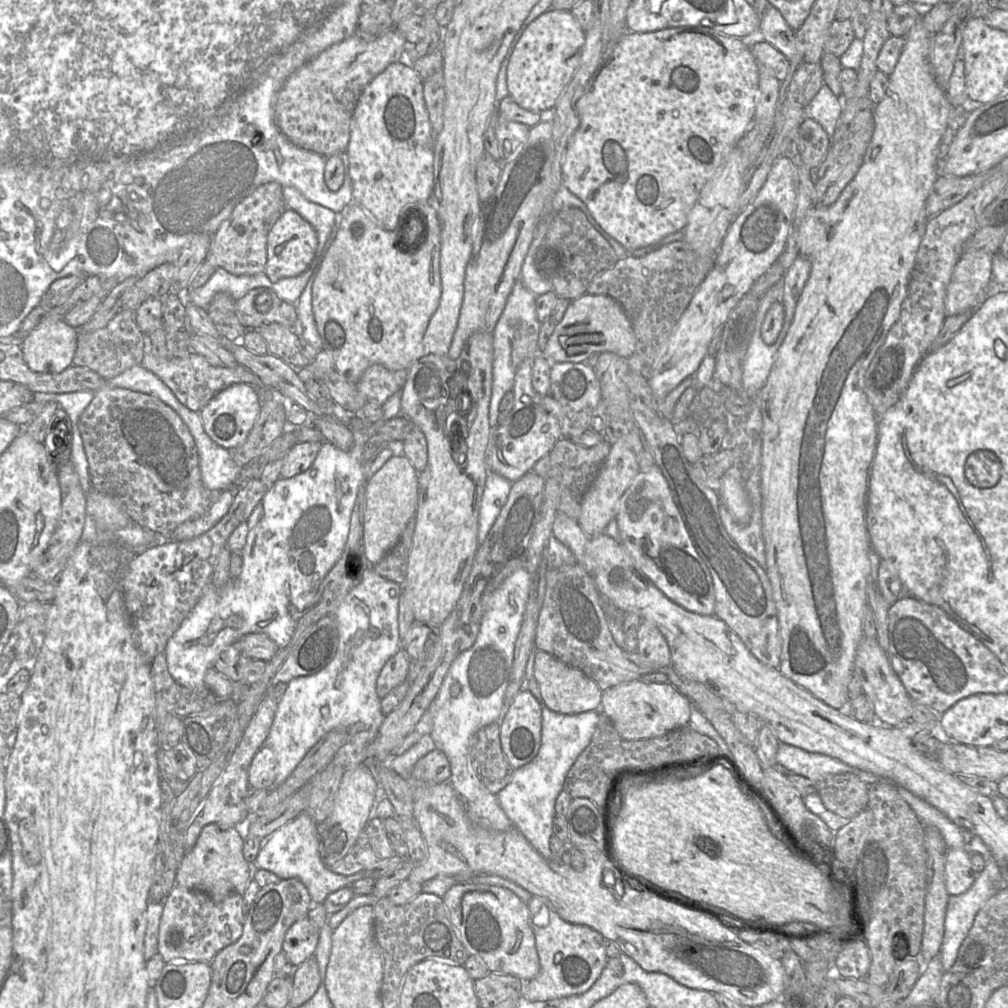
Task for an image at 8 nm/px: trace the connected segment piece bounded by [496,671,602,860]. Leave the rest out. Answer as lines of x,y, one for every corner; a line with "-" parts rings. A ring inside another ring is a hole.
533,671
533,677
529,680
526,680
525,678
523,678
523,690
528,690
529,692
531,692
531,694
537,699
538,703
541,706
541,710
542,710
542,733
541,733
541,745
539,748
539,751
537,753
537,755
535,756
535,758
530,761
528,764
515,769
514,774
510,780
510,782
496,795
497,796
497,800
498,803
500,805
500,807
502,808
502,810
504,811
504,813
506,814
506,816
509,818
509,820
512,822
513,826
529,841
529,843
541,854
543,855
545,858
547,859
551,859
553,860
553,858
551,857
551,851
550,851
550,847
549,847
549,841
550,838
553,835
553,819
555,817
555,811
554,811
554,806
555,806
555,802
556,799
559,795
559,793
564,790
564,784
565,784
565,779
567,776
568,771
570,770
570,768
572,767
572,765
574,764
574,762
576,761
577,757
580,755
580,753
588,746
588,744
591,741
591,738
593,736
593,733
596,729
597,723
600,719
601,716
601,711
600,709
598,711
587,711
587,712
583,712
583,713
579,713
579,714
561,714
561,713
557,713
552,711
544,702
542,696
541,696
541,692
539,689
539,685
537,683
537,680
534,677
534,671

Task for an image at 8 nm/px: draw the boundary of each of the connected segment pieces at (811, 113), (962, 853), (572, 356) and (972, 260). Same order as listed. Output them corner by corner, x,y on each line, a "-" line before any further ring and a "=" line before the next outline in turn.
824,83
813,99
804,106
804,116
818,122
832,139
842,111
843,97
836,96
=
948,849
945,864
946,890
949,896
966,892
977,878
970,853
965,849
=
584,293
571,301
542,354
551,362
586,362
593,354
613,352
628,359
636,349
632,324
623,307
607,295
=
964,252
946,289
947,317
976,310
987,299
992,274
992,256
986,252

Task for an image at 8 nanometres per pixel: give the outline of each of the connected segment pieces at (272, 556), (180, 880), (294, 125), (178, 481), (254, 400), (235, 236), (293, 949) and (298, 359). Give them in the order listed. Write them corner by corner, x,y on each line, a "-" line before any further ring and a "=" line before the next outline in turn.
359,431
352,434
354,442
347,451
330,442
322,442
315,460
305,472
291,478
279,478
255,507
246,520
248,535
241,552
241,573
221,589
209,582
198,603
167,643
164,652
168,671
178,684
190,689
207,688
204,684
206,672
213,668
222,651
245,635
264,634
278,647
288,645
298,619
310,606
320,584
344,550
358,490
366,485
364,466
359,458
371,437
=
217,824
206,825
192,849
186,851
177,872
176,884
207,894
221,902
232,893
243,895
251,881
251,863
243,855
245,835
240,827
221,828
=
393,27
377,37
353,35
327,48
289,76
274,104
274,121
296,146
329,157
344,154
350,122
364,88
390,64
406,60
408,43
=
71,365
61,373
52,374
52,387
47,393
85,390
93,391
94,398
81,414
78,428
93,488
117,501
131,521
160,536
169,536
181,524
203,516
218,500
220,491
205,488
194,437
178,413
152,395
108,386
106,379
95,371
76,365
=
236,383
216,394
199,412
209,437
226,449
245,442
260,412
257,388
248,383
=
267,182
239,201
211,236
210,250
206,260
235,275
252,275
264,272
267,261
268,233
287,208
282,188
277,182
=
306,916
297,920
286,932
283,951
294,968
313,956
319,940
320,929
316,928
=
270,323
255,328
267,342
269,353
276,355
288,364
310,364
302,352
302,338
280,323

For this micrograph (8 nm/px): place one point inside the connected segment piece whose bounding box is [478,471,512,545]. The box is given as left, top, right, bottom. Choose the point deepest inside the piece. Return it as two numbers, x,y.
496,490

